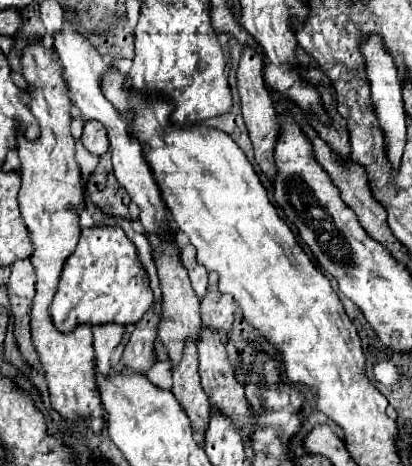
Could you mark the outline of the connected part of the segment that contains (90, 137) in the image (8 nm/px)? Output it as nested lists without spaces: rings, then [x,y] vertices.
[[[87,120],[85,126],[83,126],[81,144],[83,144],[91,154],[101,156],[101,154],[109,148],[109,140],[107,140],[105,126],[97,124],[97,120]]]

